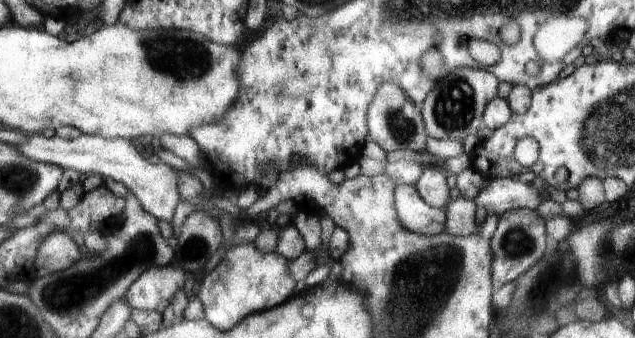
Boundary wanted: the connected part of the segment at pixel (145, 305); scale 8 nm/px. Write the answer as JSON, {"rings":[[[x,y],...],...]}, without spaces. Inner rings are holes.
{"rings":[[[171,264],[148,268],[139,275],[127,294],[130,307],[133,311],[162,313],[173,302],[174,296],[183,291],[187,276],[183,269]]]}

